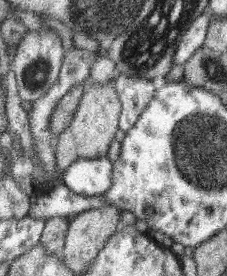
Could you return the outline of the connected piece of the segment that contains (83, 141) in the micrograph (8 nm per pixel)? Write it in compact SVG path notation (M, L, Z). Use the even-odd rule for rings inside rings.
M115 81L103 85L89 82L76 115L66 131L58 136L56 156L58 157L58 169L66 171L77 160L99 159L107 155L111 142L115 140L115 134L120 129L120 116L122 113L122 102L115 88Z

